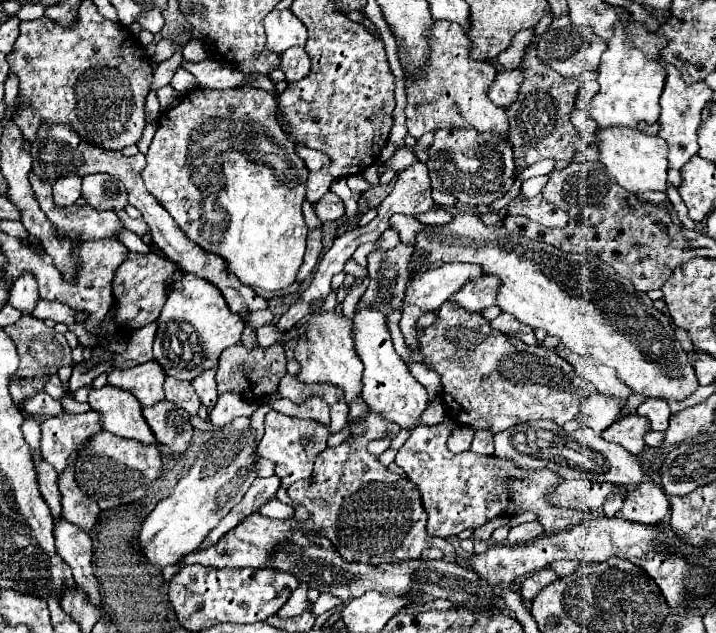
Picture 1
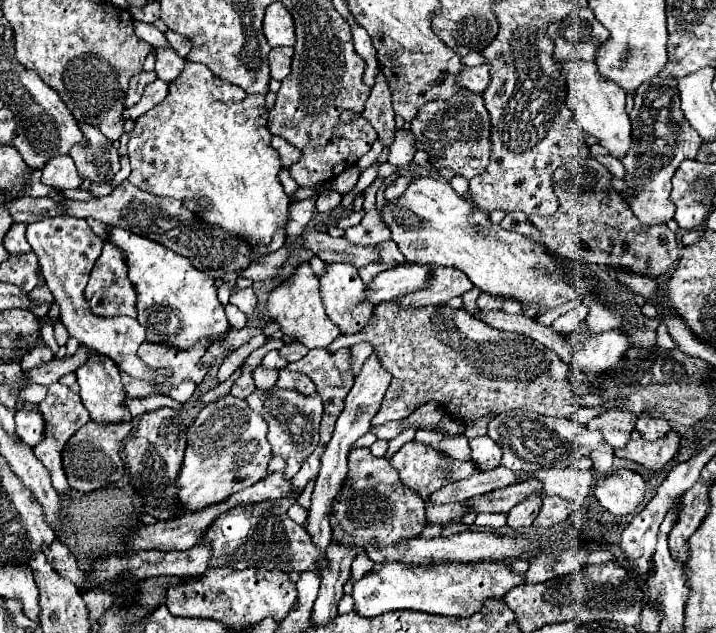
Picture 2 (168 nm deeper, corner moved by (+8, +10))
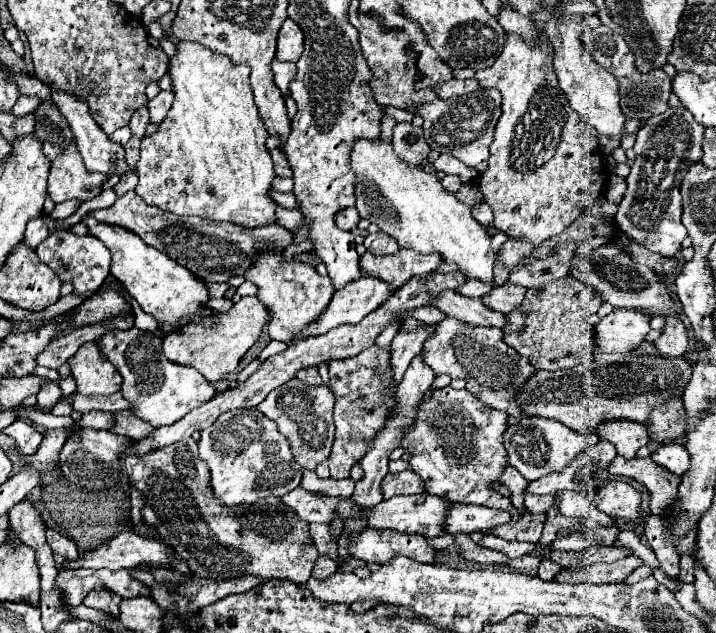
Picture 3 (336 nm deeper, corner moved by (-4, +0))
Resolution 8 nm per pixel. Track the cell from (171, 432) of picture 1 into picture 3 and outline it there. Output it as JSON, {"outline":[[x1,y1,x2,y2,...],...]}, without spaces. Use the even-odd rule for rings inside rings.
{"outline":[[188,438,162,450,154,450,152,454,144,454,142,458,130,456,124,460,124,472,144,496,142,518,156,528,164,544,172,546,176,554,188,562,194,576,210,580,230,580,254,574,268,580,286,578,296,584,304,584,310,580,310,572,318,558,318,550,316,546,306,542,310,536,308,522,298,518,298,514,284,506,280,498,264,498,260,502,240,506,226,506,224,502,216,502,216,498,212,498,208,464,198,458,196,440]]}

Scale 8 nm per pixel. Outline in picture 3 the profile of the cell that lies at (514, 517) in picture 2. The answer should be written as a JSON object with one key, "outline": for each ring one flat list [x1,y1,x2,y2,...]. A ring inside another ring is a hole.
{"outline":[[524,494,524,506,528,512,546,512,554,502,554,496,536,496,536,494]]}

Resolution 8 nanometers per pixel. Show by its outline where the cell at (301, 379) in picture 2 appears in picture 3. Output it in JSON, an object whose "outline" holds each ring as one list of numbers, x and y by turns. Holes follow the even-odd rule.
{"outline":[[308,366,308,368,300,370,296,376,298,376,298,380,302,380,302,382,306,382,310,386,320,386,322,384,322,378,320,378,316,366]]}

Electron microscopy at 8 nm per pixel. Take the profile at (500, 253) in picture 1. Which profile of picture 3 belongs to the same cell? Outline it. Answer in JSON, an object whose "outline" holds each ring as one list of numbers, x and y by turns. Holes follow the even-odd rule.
{"outline":[[356,140,350,154,350,166,354,170,354,194,360,218,376,224,384,234,392,236,400,248,412,248,420,254,438,252,446,264,456,264,468,278,476,278,494,284,494,252,490,248,490,236,472,214,470,206,448,194,436,174,424,172,422,166,412,166,400,160,390,142]]}

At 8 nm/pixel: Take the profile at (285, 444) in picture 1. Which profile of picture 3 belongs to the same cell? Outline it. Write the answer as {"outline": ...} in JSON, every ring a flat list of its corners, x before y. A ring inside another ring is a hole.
{"outline":[[292,378,284,386,272,390,260,404,258,410,274,420,278,424,278,430,290,440,292,454,296,456,296,462,304,470,316,470,316,466,328,458,332,442,334,442,334,394,328,386,312,388,306,382,300,382,298,378]]}

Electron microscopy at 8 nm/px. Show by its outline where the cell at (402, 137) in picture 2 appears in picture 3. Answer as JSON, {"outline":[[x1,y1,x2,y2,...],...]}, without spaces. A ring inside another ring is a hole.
{"outline":[[412,122,394,126,392,144,396,154,408,164,422,164,430,154,430,146,422,136,422,128,416,128]]}

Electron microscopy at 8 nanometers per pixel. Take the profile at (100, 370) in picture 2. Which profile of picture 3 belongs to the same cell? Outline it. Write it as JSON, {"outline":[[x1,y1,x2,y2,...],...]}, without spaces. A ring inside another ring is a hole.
{"outline":[[84,342,68,360,76,390,80,394,114,394,122,386,122,376,114,364,100,352,96,342]]}

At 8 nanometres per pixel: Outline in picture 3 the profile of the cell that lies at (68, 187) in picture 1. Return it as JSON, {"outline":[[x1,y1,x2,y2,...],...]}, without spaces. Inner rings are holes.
{"outline":[[72,140,72,146,66,146,64,154,52,160,47,192,56,204,72,199,86,202,88,198,94,198,102,192,106,180,108,180,106,174,92,174,86,170,80,152,76,150,76,144],[84,194,94,194,94,196,84,196]]}

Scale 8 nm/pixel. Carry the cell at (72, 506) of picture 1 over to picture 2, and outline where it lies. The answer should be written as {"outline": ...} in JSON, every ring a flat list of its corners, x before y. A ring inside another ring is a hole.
{"outline":[[60,382,48,386,48,396,38,404,38,410,44,412,42,416,46,418,46,438,44,438,44,442,40,442,40,444,34,448,34,454,36,454,36,458,46,466,46,470,50,472,50,476,52,476,52,486,56,488,56,492,62,494,62,496,70,496,70,490,72,490,72,488,70,488,70,484,68,484,68,480,66,480,66,476,64,476,62,450,64,450,64,444,70,440,70,436,72,436,80,426,84,426,84,424,90,420,88,410,84,408,80,396,78,396,76,392,72,392,68,386,60,384]]}

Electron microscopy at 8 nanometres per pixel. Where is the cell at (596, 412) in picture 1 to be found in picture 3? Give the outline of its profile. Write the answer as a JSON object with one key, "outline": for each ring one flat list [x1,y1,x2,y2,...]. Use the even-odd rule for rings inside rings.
{"outline":[[614,308,596,326,594,354,622,354,636,348,644,336,650,332,652,314,640,314,640,310,620,310]]}

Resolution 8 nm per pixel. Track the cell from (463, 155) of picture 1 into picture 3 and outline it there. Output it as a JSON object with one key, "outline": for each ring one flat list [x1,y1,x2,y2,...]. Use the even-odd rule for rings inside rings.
{"outline":[[496,88,478,90,476,94,466,94,460,98,448,98,428,102,420,106,420,110,408,110,424,118,424,138,432,150,450,152,454,158,462,160,466,166,476,168,478,172,488,164,488,148,494,138,494,126,500,118,502,98]]}

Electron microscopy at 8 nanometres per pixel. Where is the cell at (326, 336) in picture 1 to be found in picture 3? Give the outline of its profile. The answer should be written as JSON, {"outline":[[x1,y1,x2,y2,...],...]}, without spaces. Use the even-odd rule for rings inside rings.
{"outline":[[260,250,260,254,256,256,256,264,252,264,248,272,244,272,244,278,258,286,258,298,268,306,272,314,272,322,268,326,270,338,286,344,302,340,298,336,300,330,306,324,314,322,326,310,334,294,334,286,328,276,320,276,314,266,300,260,286,260,282,256,282,250]]}

